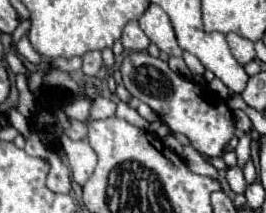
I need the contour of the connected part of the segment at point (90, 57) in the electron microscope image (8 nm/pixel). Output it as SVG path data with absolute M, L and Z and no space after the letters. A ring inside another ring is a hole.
M89 51L83 55L83 73L85 75L97 75L101 65L103 65L101 51Z

